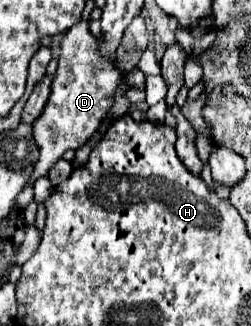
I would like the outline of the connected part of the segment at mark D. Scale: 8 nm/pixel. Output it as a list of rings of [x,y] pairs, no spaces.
[[[80,20],[74,24],[60,40],[58,70],[52,80],[50,98],[42,110],[42,116],[32,124],[34,140],[40,148],[40,160],[30,182],[48,174],[54,162],[70,148],[80,148],[100,126],[114,104],[114,94],[122,80],[120,70],[100,54],[102,40],[90,32],[90,20]]]

